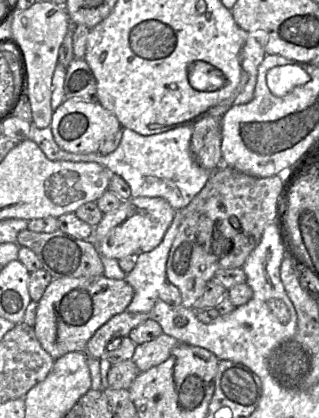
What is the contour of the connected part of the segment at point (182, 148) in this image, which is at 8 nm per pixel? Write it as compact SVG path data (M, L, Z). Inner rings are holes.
M32 122L29 139L33 140L52 161L99 163L112 174L121 176L129 184L131 197L159 197L165 199L176 211L180 211L200 193L212 174L212 171L199 166L192 156L190 150L192 133L193 126L179 127L148 136L123 128L119 146L107 155L99 152L88 154L67 152L55 142L50 126L40 129Z

